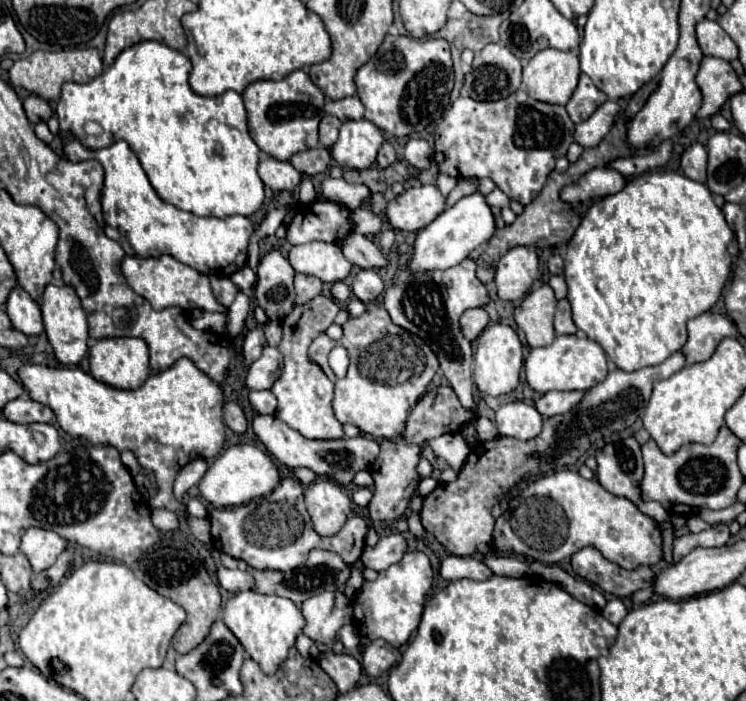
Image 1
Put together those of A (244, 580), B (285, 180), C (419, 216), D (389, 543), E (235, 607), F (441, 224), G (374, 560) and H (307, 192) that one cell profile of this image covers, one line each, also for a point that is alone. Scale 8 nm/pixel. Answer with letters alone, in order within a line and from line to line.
A
B
C
D G
E
F
H

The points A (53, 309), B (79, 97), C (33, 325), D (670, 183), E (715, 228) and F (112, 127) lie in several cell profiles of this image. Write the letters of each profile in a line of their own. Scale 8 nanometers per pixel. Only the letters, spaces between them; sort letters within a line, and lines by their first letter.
A
B F
C
D E

